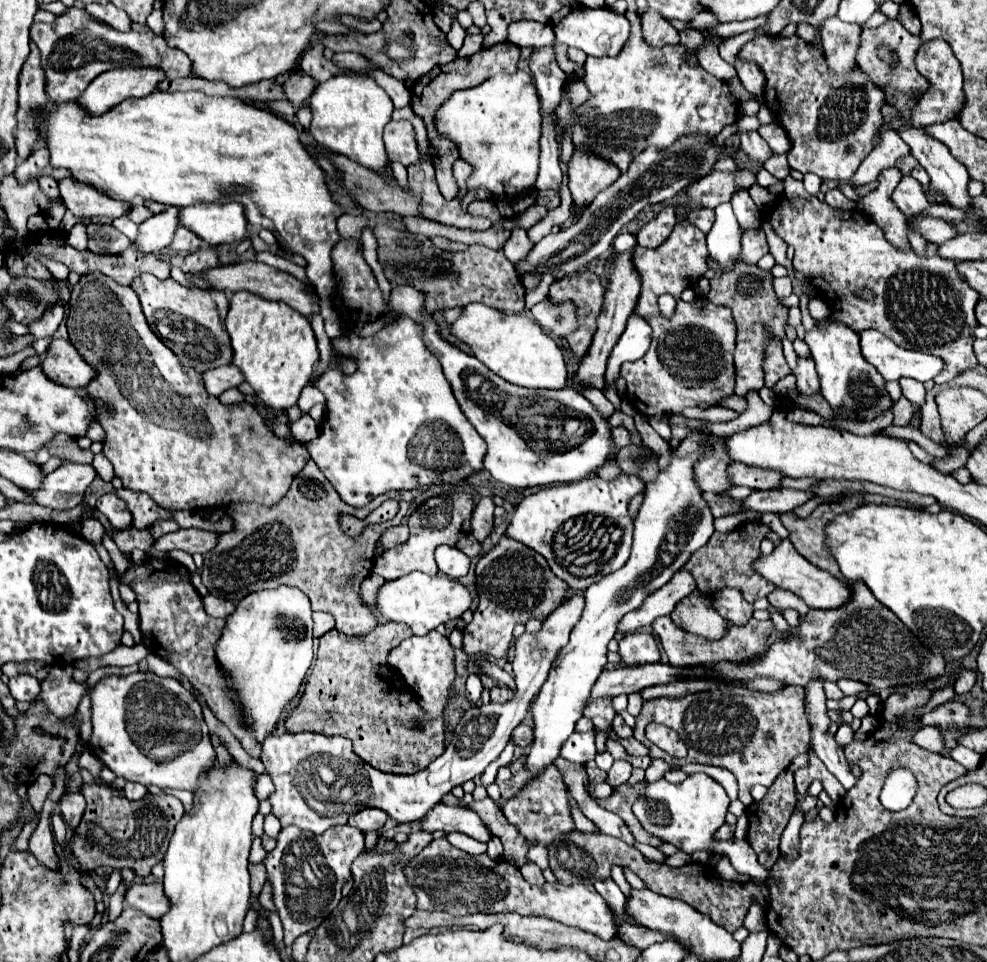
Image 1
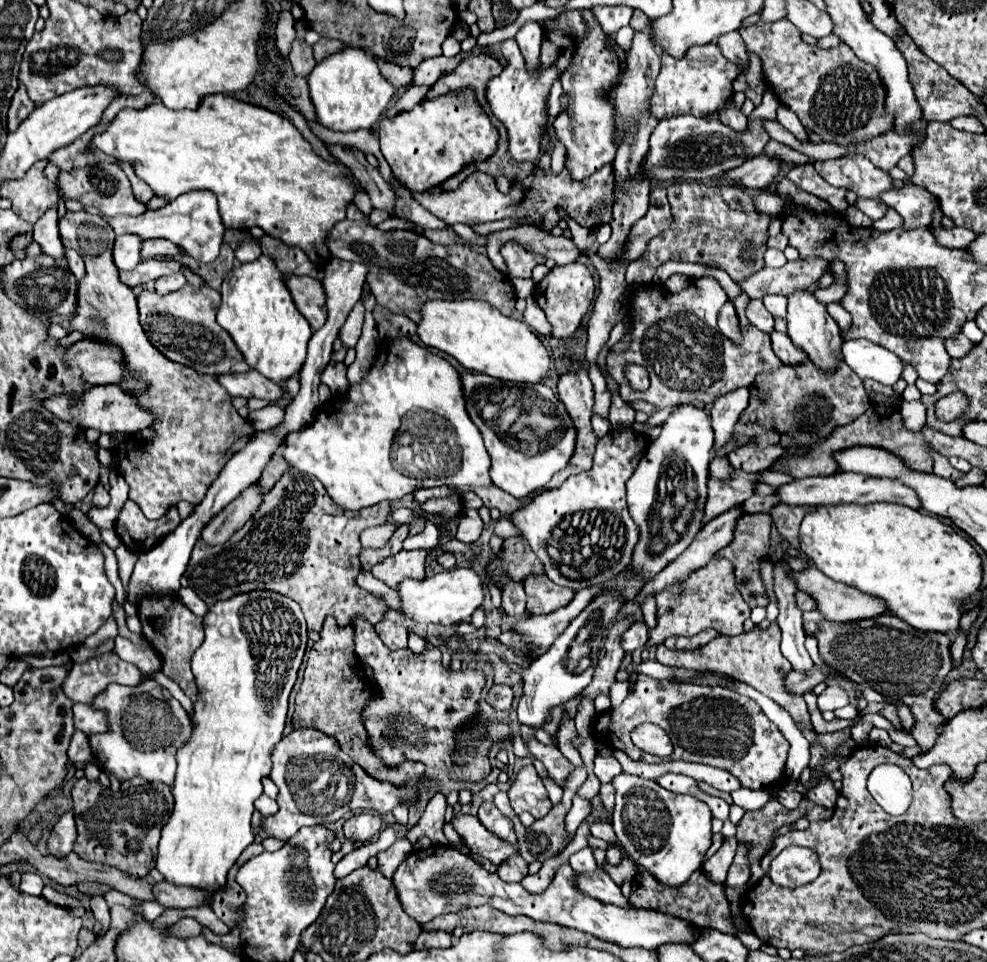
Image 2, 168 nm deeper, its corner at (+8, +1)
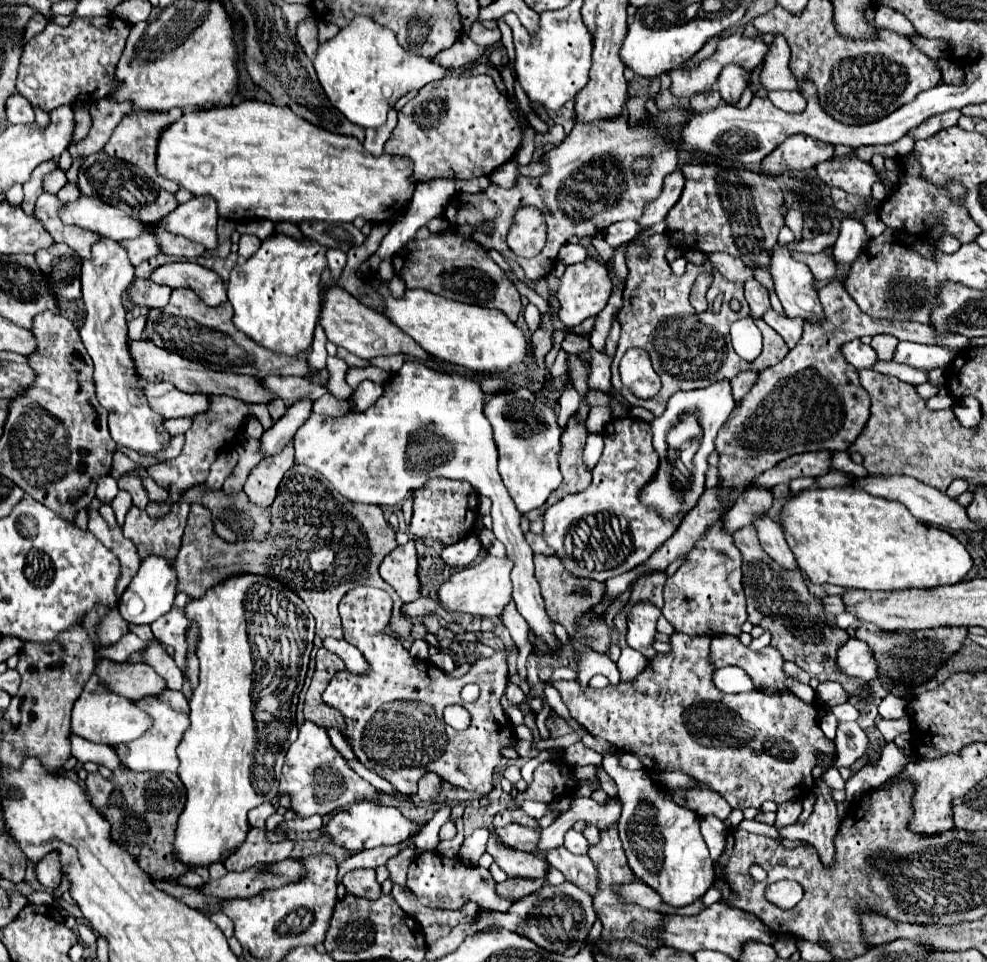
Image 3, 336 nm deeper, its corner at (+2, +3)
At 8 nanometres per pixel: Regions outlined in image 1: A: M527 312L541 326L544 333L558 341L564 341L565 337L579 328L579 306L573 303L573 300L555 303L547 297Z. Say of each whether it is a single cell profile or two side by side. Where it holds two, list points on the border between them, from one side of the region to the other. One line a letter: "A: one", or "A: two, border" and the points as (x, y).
A: one

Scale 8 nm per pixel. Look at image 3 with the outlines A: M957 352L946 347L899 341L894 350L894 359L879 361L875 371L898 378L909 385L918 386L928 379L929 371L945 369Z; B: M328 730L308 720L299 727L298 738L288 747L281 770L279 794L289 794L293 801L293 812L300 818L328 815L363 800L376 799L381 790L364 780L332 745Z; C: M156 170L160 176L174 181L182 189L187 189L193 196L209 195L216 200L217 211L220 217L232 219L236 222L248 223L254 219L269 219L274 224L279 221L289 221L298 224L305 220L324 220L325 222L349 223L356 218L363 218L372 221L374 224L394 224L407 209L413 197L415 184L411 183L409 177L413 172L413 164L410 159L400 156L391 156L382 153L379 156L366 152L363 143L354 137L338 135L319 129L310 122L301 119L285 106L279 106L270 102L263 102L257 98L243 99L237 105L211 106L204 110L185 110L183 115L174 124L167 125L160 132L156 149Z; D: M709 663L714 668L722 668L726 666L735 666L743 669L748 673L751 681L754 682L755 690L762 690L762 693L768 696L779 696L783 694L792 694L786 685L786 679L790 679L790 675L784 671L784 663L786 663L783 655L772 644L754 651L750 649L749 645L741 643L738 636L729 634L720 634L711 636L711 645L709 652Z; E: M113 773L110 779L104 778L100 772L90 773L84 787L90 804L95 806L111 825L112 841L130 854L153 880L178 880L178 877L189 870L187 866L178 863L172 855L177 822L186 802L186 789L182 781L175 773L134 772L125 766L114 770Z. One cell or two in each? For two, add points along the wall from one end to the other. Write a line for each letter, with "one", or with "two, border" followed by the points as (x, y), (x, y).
A: two, border (892, 360), (909, 364), (927, 372)
B: one
C: one
D: one
E: one

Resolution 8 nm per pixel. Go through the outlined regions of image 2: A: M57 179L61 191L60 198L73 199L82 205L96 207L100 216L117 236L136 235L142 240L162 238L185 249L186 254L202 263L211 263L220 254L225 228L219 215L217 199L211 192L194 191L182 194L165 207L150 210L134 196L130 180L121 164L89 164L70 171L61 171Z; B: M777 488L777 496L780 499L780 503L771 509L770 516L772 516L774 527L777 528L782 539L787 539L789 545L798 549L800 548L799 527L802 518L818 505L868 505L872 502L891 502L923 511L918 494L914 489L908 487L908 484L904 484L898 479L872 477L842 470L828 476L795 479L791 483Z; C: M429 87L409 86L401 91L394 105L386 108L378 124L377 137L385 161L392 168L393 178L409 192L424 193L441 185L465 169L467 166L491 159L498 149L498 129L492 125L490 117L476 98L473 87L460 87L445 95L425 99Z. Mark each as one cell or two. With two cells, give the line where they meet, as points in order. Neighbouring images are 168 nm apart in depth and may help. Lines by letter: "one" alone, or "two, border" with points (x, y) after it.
A: two, border (147, 209), (135, 215), (117, 214), (112, 216), (104, 215), (102, 217)
B: two, border (780, 502), (811, 505), (813, 507)
C: two, border (424, 99), (413, 107), (399, 112), (394, 117), (386, 118)

